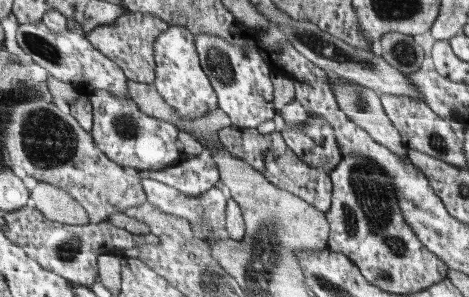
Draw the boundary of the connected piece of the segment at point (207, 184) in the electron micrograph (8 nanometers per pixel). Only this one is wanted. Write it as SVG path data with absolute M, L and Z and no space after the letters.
M209 150L203 151L199 156L185 157L175 166L158 171L138 171L142 178L162 181L163 184L169 184L190 197L210 191L221 181L219 165Z

